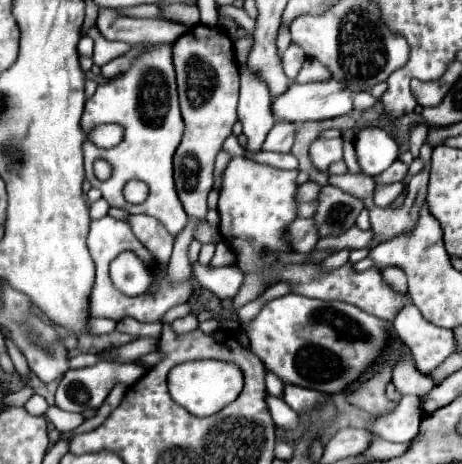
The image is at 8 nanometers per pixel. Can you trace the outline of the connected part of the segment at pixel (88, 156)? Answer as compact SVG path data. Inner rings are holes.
M147 44L145 50L133 60L129 70L97 86L97 92L85 104L81 116L81 130L87 134L97 124L107 122L119 124L125 130L123 140L109 150L97 148L89 140L83 142L85 180L89 180L93 188L99 188L103 192L103 198L109 202L109 206L127 210L129 214L153 216L175 236L179 230L185 228L189 218L181 206L173 184L173 154L183 134L183 122L177 102L173 44ZM95 160L105 160L111 164L111 178L99 180L93 174ZM129 180L143 180L149 184L149 196L143 204L125 204L121 192Z

